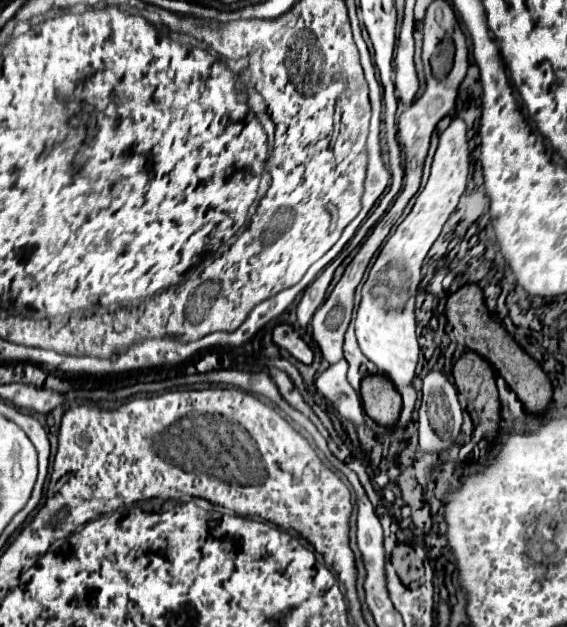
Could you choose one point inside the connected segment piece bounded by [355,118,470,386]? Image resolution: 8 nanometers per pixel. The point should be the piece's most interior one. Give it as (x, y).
(385, 327)

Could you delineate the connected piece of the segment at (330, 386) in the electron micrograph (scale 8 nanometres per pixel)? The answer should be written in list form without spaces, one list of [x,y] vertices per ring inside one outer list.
[[[346,360],[332,364],[326,372],[322,372],[316,378],[316,388],[326,400],[330,400],[336,406],[336,410],[344,418],[360,426],[364,424],[364,408],[362,408],[358,392],[346,380],[346,370],[348,370]]]

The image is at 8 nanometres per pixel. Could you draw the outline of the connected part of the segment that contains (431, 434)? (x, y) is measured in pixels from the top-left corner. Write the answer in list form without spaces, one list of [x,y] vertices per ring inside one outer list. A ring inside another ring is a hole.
[[[428,372],[424,376],[422,386],[422,404],[418,410],[418,436],[420,436],[420,448],[424,452],[440,452],[454,444],[456,436],[460,434],[462,426],[462,408],[458,402],[458,392],[454,384],[442,374],[442,372]]]

